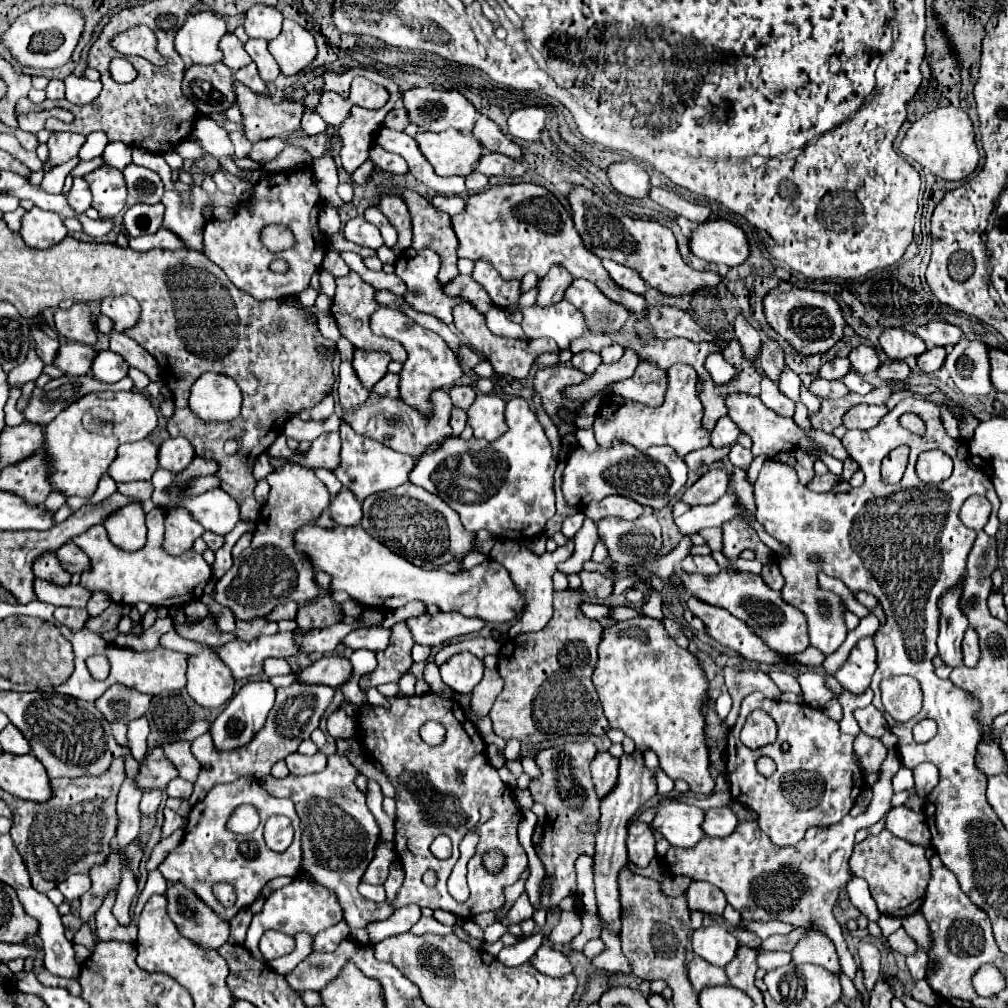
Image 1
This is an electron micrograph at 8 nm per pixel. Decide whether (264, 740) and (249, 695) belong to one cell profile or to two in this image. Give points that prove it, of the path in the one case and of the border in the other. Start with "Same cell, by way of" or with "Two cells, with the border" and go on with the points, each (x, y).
Two cells, with the border (226, 751), (237, 751), (252, 743), (254, 736), (264, 728), (268, 714), (274, 707), (277, 689)

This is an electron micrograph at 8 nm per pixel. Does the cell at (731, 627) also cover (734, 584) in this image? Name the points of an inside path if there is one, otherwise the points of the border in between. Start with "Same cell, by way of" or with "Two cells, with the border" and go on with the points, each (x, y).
Two cells, with the border (694, 596), (705, 603), (712, 604), (712, 606), (724, 608), (732, 616), (743, 620), (748, 625), (748, 628), (767, 645)

